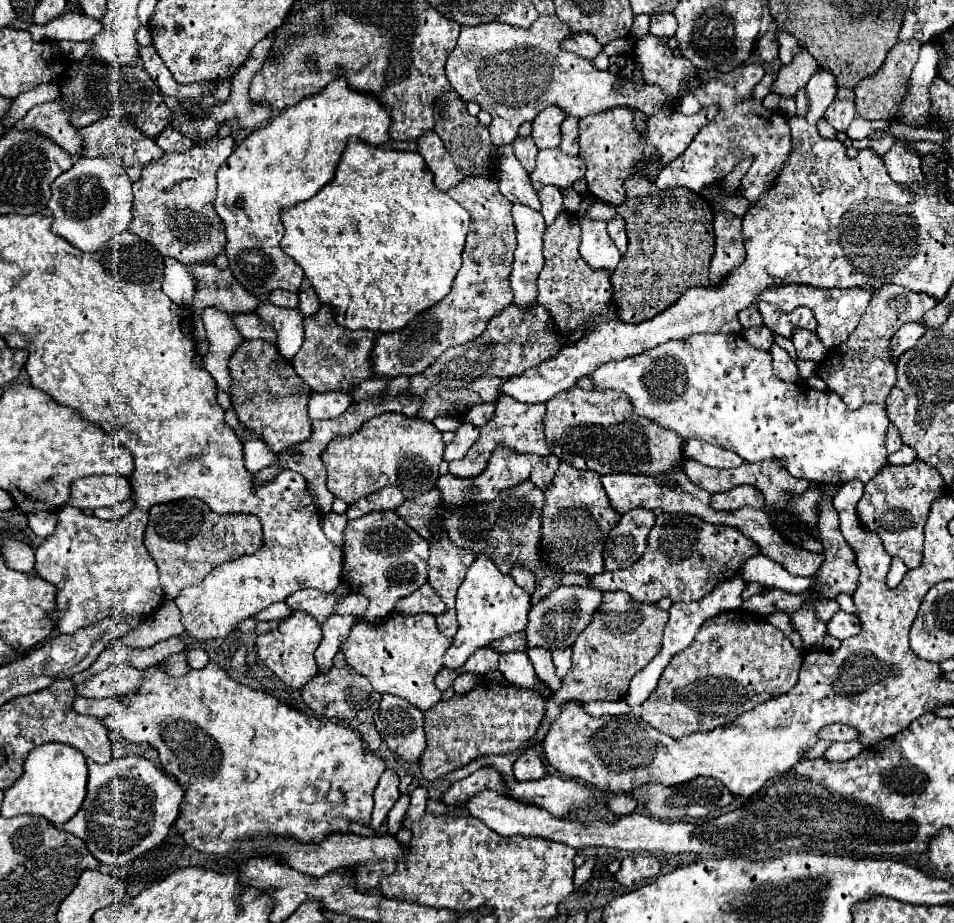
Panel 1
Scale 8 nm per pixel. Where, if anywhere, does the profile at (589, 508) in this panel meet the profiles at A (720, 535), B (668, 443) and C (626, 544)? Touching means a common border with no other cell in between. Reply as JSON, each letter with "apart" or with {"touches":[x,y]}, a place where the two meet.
{"A":{"touches":[598,573]},"B":{"touches":[579,468]},"C":{"touches":[606,541]}}

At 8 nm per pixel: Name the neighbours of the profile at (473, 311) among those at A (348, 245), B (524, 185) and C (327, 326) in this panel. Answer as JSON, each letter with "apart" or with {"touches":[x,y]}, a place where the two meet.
{"A":{"touches":[456,273]},"B":{"touches":[501,192]},"C":{"touches":[371,355]}}

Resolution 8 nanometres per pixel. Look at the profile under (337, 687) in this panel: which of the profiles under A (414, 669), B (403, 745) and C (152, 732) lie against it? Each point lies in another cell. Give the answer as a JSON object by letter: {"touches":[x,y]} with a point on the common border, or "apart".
{"A":{"touches":[360,673]},"B":{"touches":[374,721]},"C":{"touches":[348,728]}}

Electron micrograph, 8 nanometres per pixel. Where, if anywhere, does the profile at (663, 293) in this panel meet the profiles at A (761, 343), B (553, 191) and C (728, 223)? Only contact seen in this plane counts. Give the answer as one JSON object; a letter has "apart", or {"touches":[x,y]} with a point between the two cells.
{"A":"apart","B":"apart","C":{"touches":[714,249]}}

